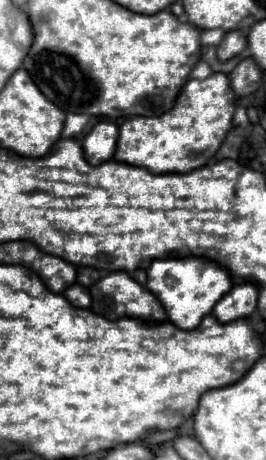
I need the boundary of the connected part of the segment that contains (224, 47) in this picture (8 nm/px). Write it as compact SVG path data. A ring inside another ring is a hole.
M230 30L224 42L218 46L218 58L230 60L232 56L240 54L246 48L246 32L244 30Z

